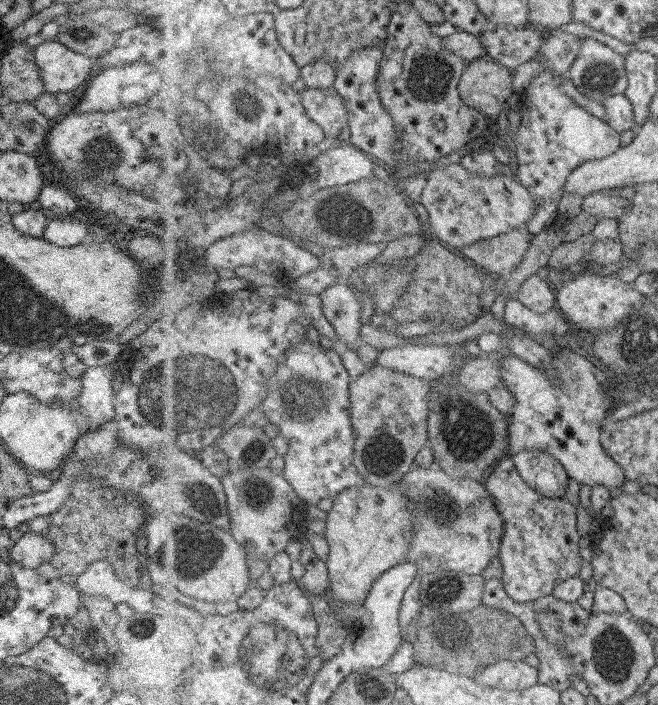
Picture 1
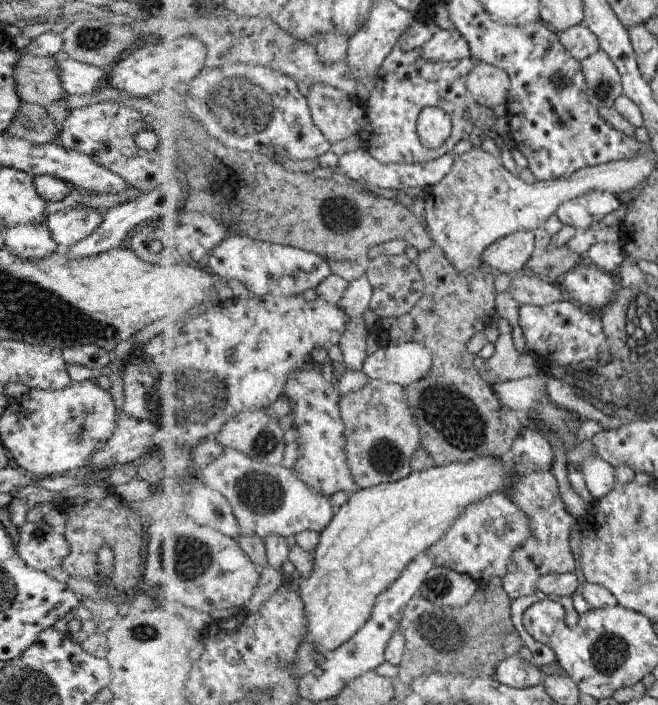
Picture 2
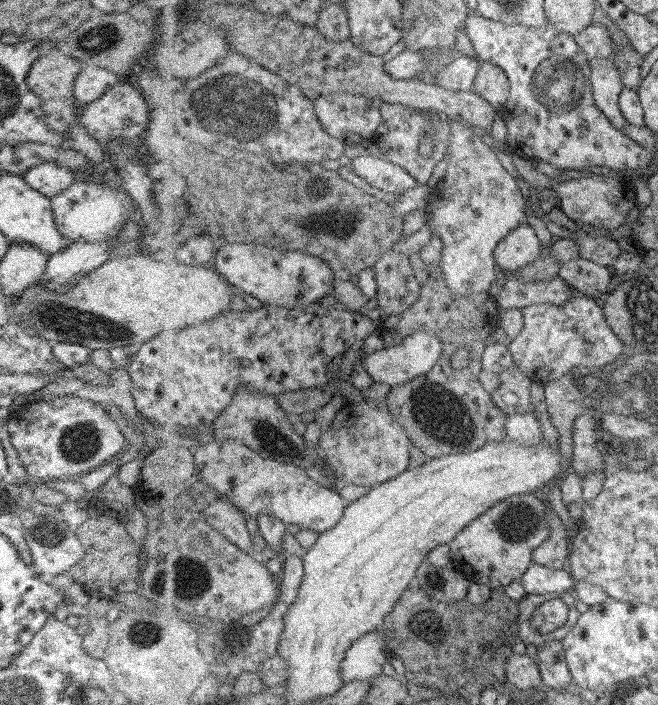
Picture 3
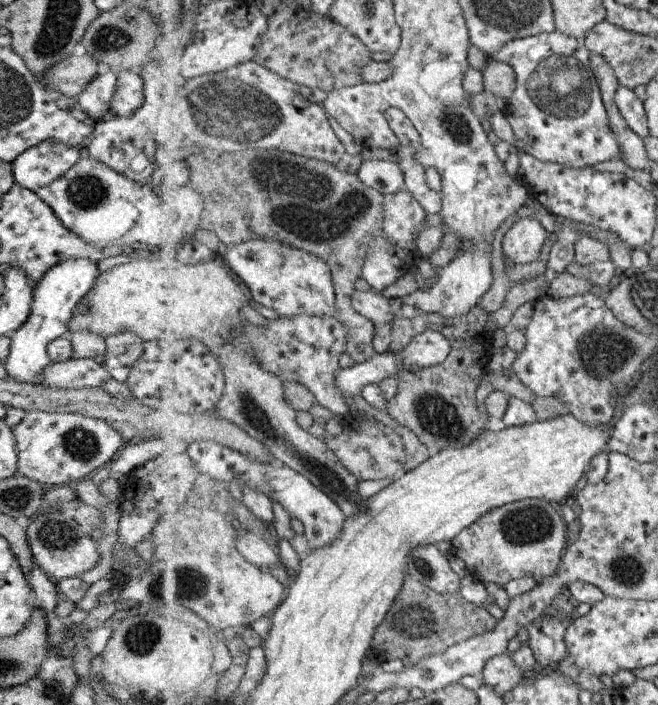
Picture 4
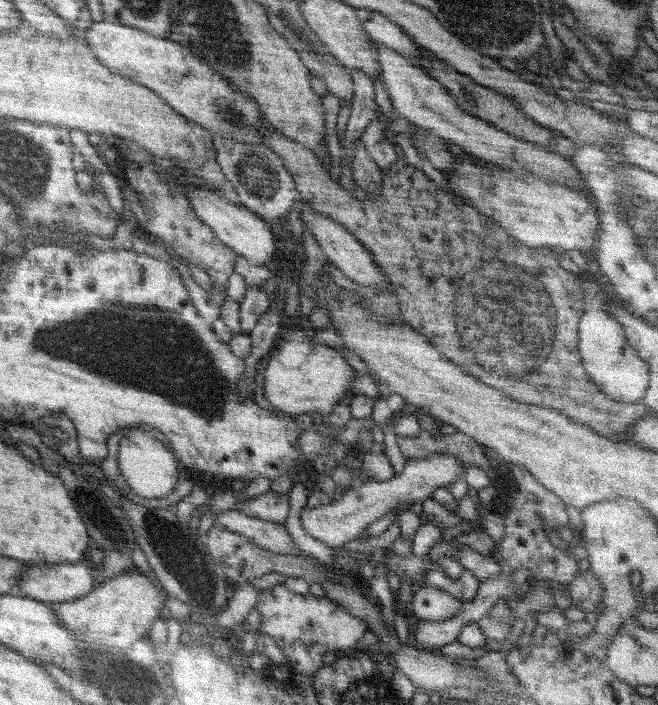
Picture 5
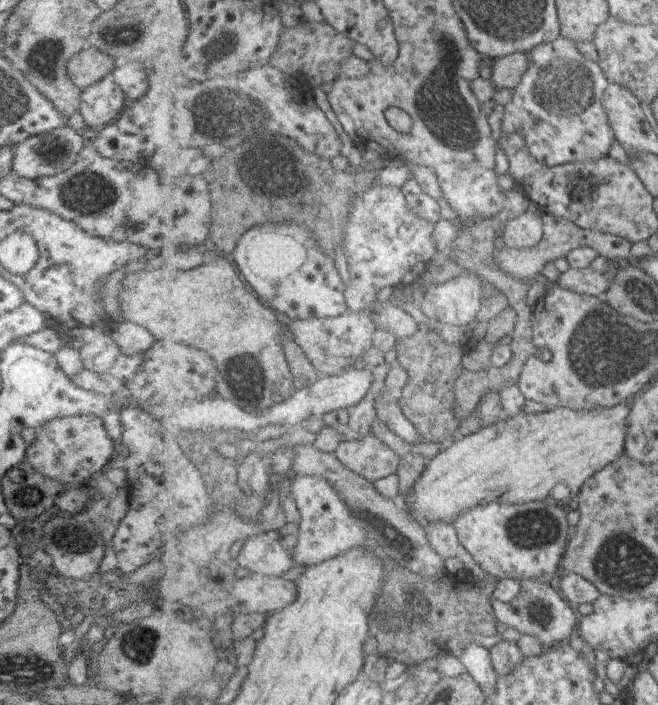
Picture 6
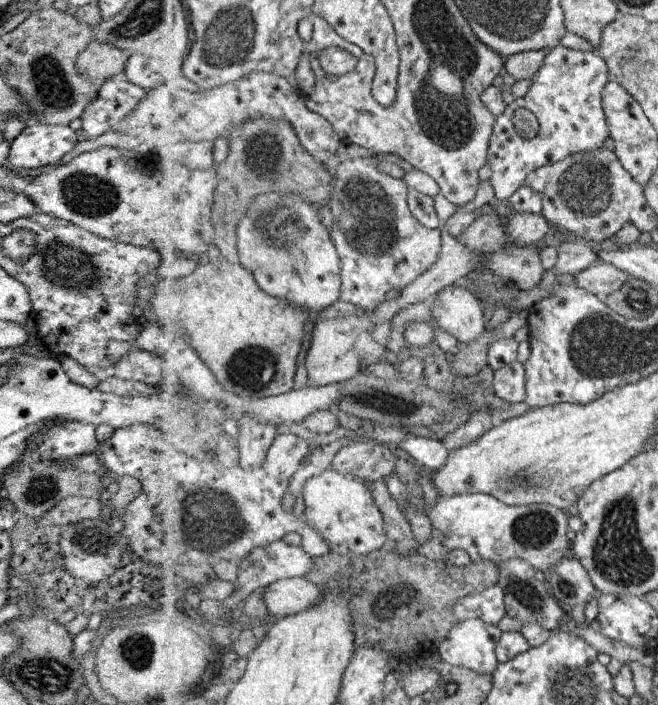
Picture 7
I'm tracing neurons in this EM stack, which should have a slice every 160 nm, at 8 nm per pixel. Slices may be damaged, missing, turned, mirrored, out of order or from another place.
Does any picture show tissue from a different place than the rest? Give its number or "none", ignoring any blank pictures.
5

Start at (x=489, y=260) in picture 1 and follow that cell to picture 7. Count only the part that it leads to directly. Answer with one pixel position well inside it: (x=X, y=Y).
(x=527, y=229)

